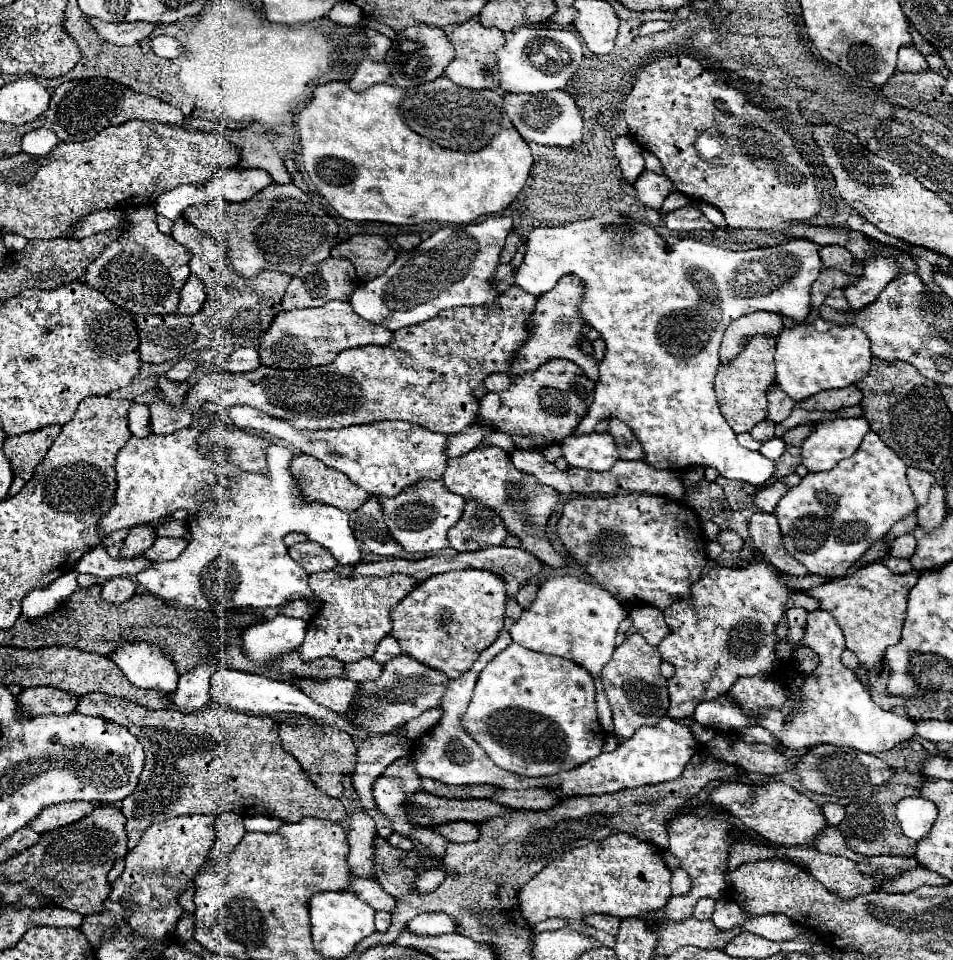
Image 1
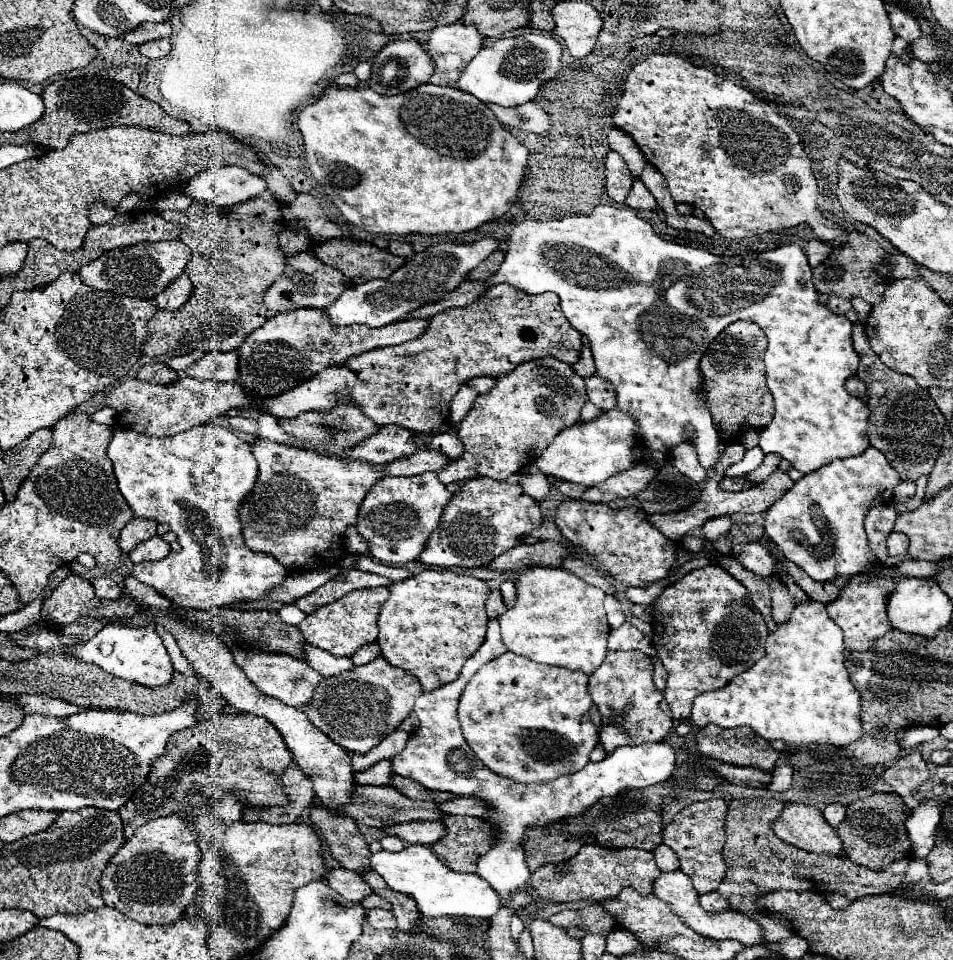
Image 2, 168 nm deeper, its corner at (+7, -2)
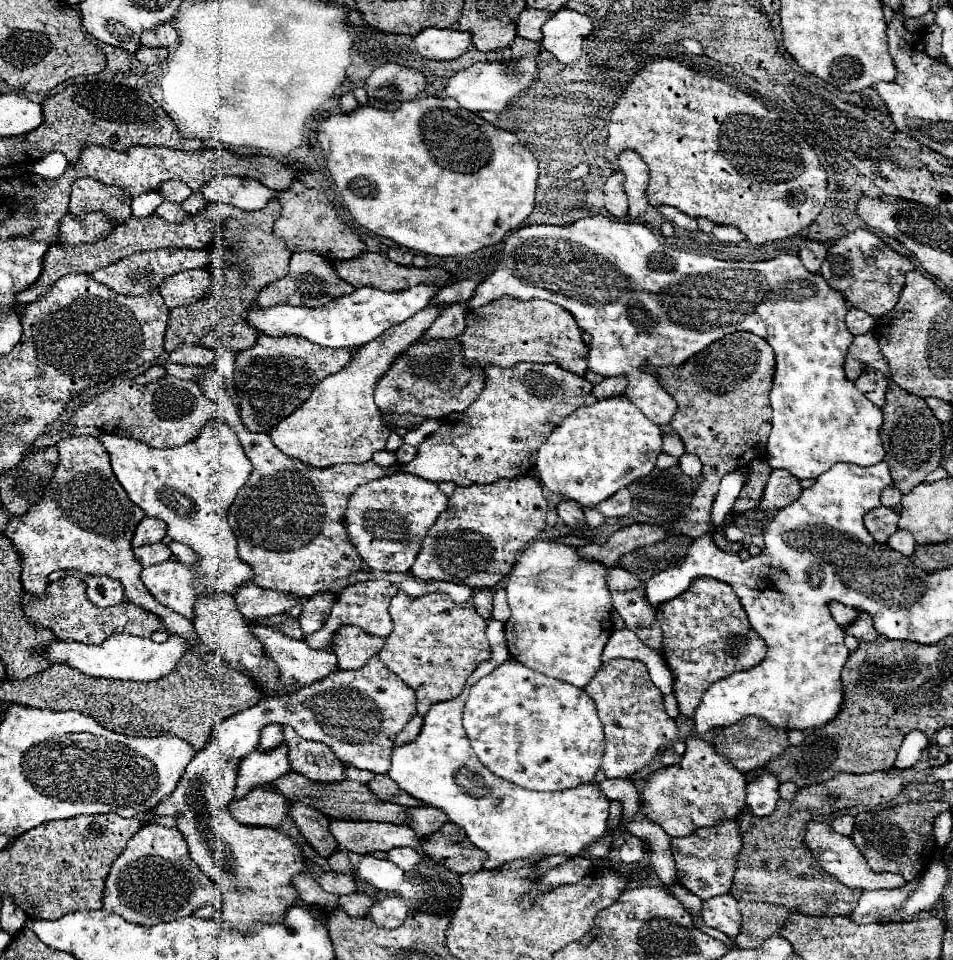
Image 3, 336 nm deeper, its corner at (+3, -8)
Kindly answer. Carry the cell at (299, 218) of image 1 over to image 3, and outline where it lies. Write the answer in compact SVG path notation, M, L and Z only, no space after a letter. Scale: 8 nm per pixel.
M192 192L192 194L182 202L182 208L184 208L188 214L196 214L196 212L200 212L204 206L206 206L206 200L204 200L204 196L202 196L200 192Z

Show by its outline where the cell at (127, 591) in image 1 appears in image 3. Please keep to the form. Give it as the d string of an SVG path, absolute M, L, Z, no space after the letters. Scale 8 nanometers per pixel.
M90 576L86 580L86 596L96 606L116 606L124 600L124 590L118 580L112 580L108 576Z

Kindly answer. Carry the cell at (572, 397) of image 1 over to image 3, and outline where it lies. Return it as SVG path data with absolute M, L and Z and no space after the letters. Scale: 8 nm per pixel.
M520 362L512 368L500 368L500 366L488 366L484 370L486 374L486 388L482 390L482 394L478 396L476 402L472 402L464 412L454 412L450 416L446 416L442 420L442 428L430 436L430 440L424 440L420 446L418 446L418 456L404 464L404 468L400 468L402 472L410 472L410 474L416 474L420 478L426 478L426 480L432 480L432 482L454 482L456 486L470 486L470 484L490 484L490 482L496 482L496 480L512 480L516 476L522 476L522 474L528 474L528 464L534 464L534 458L538 454L538 448L542 442L546 442L546 436L550 436L550 432L566 418L570 416L570 412L576 412L580 406L584 406L584 398L590 394L590 390L594 388L590 382L586 382L586 378L582 376L574 376L566 370L562 370L558 364L532 364L532 362Z

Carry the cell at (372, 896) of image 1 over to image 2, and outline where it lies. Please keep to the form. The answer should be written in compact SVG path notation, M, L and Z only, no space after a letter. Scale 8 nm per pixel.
M334 868L326 872L326 882L330 884L330 888L334 888L342 898L350 900L350 902L360 902L364 896L372 894L370 886L366 886L366 882L362 880L360 874L354 874L352 870L346 868Z

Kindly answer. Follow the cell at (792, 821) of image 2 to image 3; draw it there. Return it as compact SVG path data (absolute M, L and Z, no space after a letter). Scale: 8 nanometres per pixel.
M808 822L806 834L804 834L804 844L810 848L814 858L820 862L820 866L834 874L844 886L848 888L860 888L860 890L882 890L882 888L900 888L906 884L906 880L900 874L876 874L870 870L866 864L862 852L854 846L854 842L830 828L828 822Z

